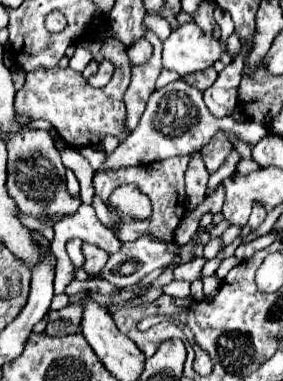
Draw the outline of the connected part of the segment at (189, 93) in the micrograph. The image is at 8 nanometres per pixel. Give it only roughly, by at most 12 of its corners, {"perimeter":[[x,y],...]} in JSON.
{"perimeter":[[177,79],[149,97],[139,125],[101,169],[201,151],[219,129],[253,147],[255,121],[215,119]]}

